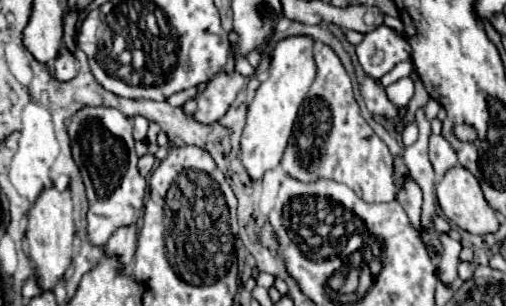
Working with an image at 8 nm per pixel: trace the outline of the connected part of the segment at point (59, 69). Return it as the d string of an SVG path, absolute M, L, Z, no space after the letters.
M62 45L60 51L58 51L58 57L50 63L50 67L52 67L52 73L54 73L56 79L68 81L68 79L72 79L76 75L76 57L74 57L74 53L70 53Z

